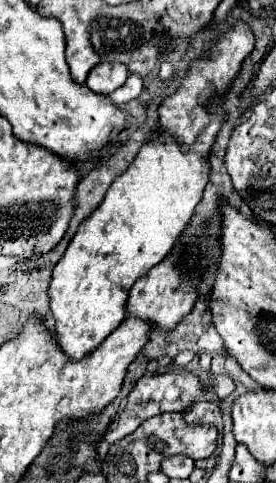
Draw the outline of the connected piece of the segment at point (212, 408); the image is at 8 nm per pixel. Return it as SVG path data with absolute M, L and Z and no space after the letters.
M203 400L203 402L195 402L195 406L187 414L183 414L183 418L189 424L193 424L193 420L221 420L221 410L215 402Z

